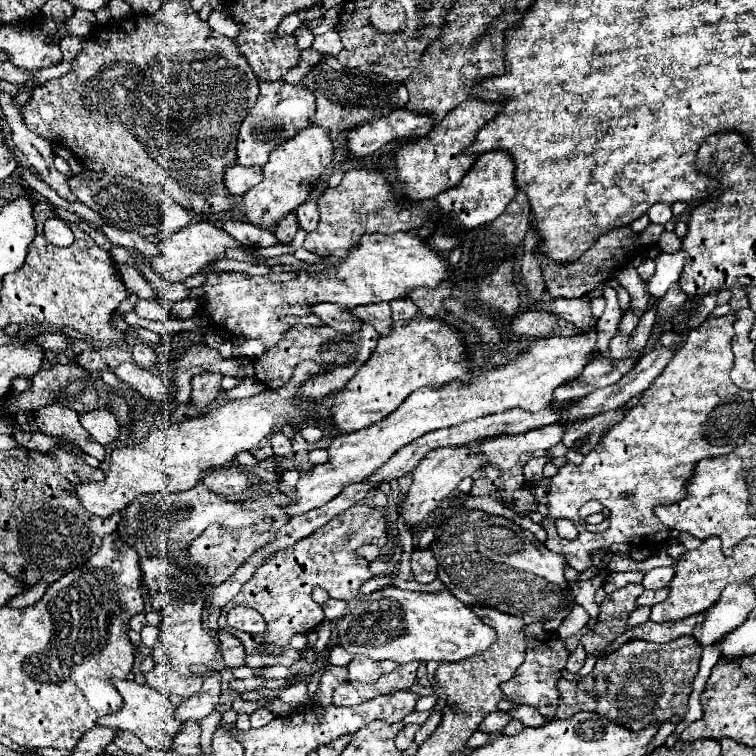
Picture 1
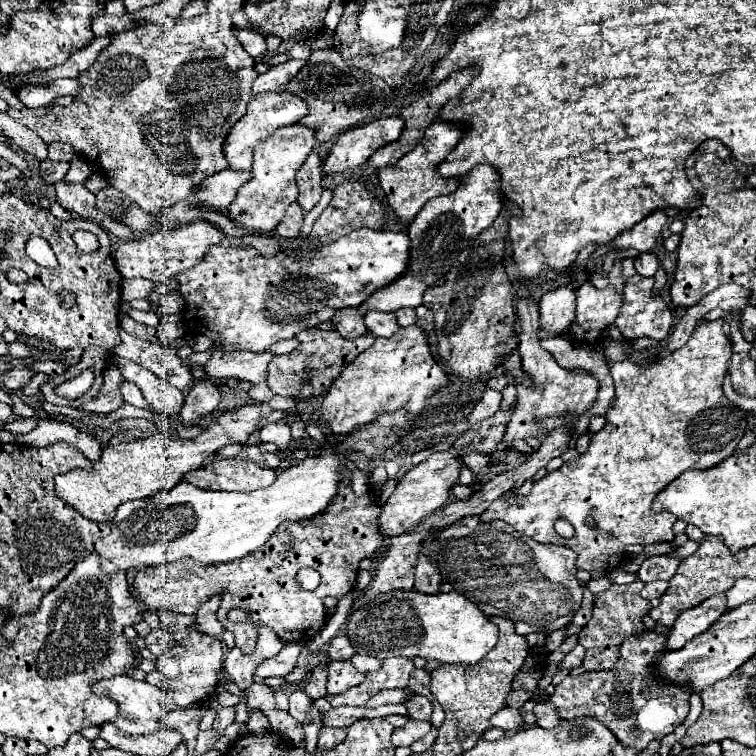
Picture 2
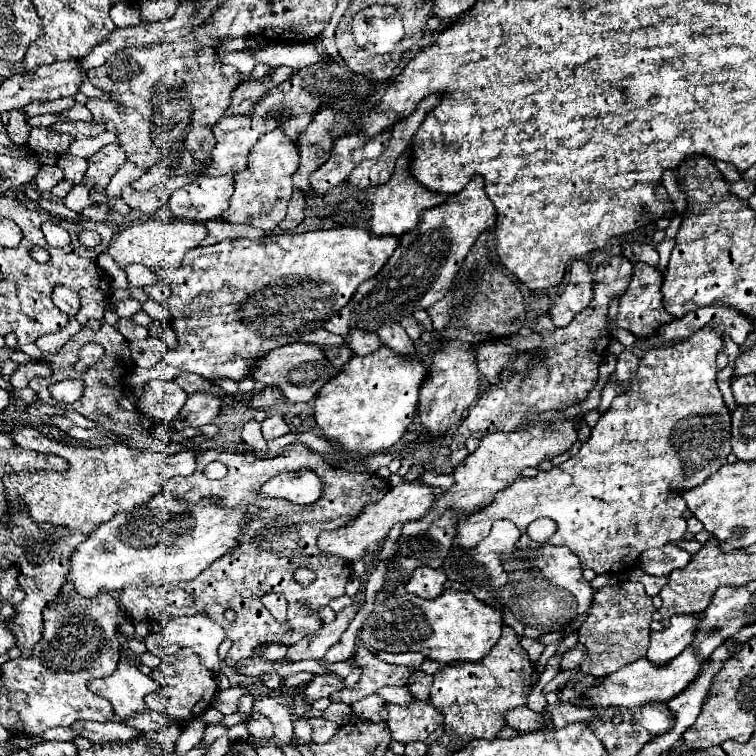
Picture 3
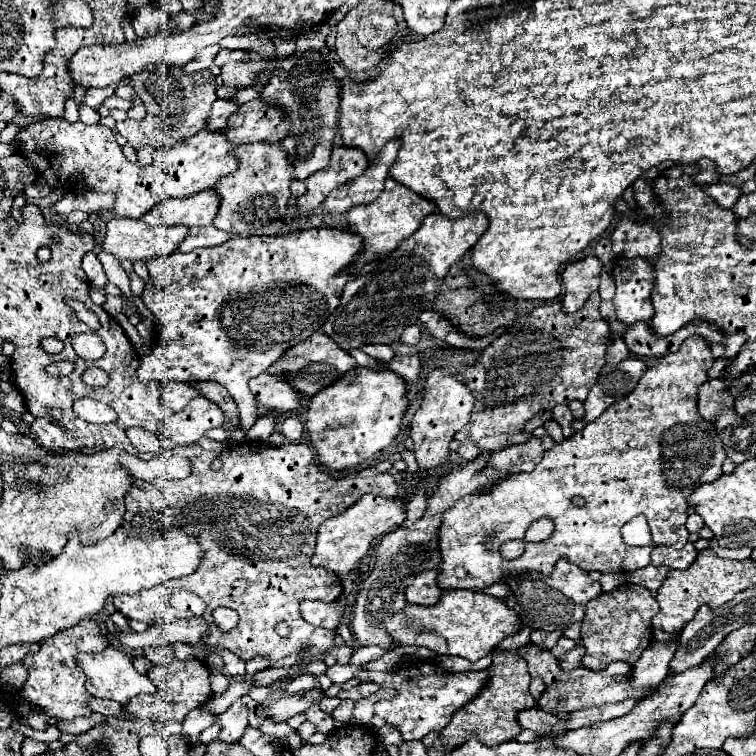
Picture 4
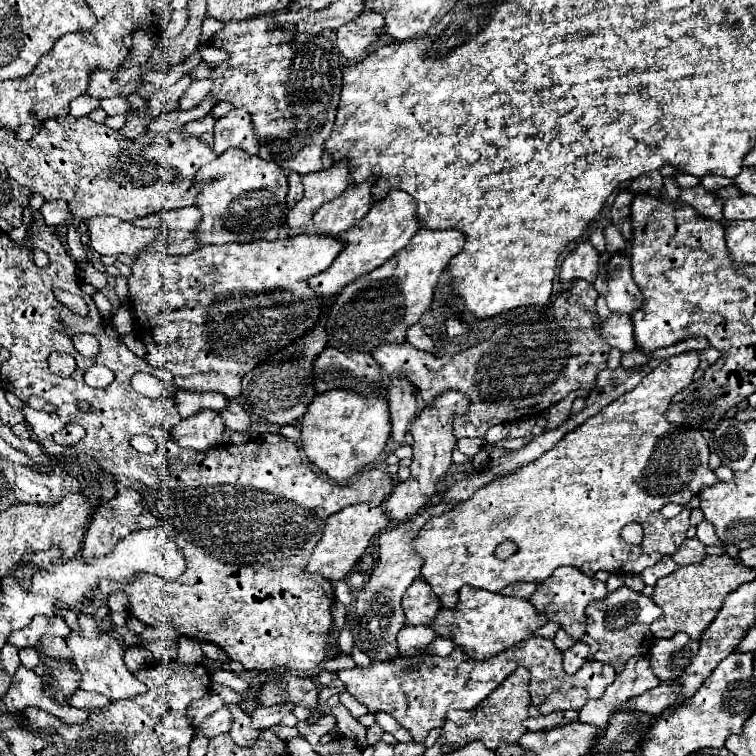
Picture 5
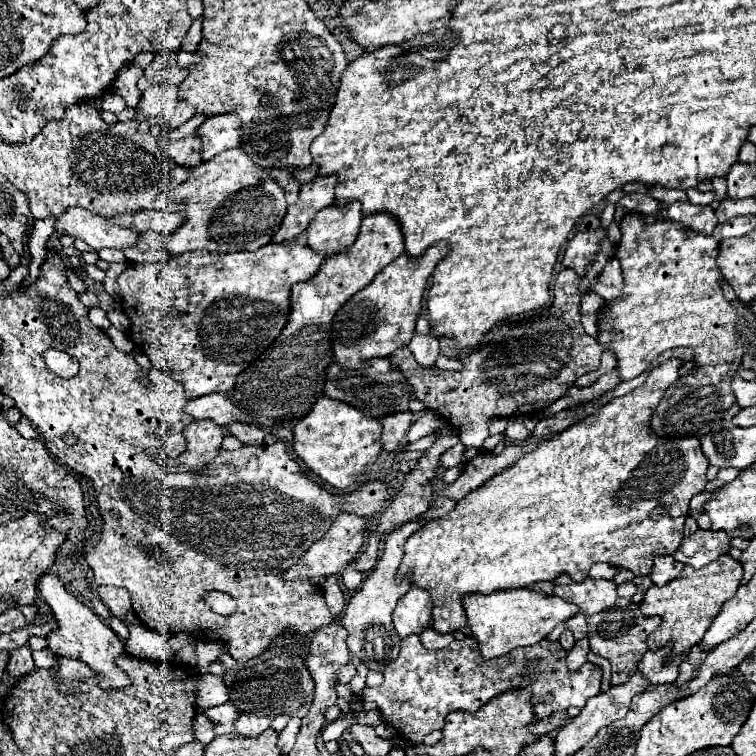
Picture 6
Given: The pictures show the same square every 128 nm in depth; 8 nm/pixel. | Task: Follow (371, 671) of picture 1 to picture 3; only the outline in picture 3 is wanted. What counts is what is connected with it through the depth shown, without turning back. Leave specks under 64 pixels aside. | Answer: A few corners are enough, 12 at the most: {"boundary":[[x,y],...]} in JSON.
{"boundary":[[314,676],[306,686],[306,702],[328,698],[344,688],[344,678]]}

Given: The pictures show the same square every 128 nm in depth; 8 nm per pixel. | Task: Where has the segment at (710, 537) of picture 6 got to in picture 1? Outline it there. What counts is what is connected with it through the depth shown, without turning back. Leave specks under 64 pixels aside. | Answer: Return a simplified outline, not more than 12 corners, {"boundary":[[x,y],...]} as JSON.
{"boundary":[[674,568],[646,572],[642,586],[660,590],[670,584]]}

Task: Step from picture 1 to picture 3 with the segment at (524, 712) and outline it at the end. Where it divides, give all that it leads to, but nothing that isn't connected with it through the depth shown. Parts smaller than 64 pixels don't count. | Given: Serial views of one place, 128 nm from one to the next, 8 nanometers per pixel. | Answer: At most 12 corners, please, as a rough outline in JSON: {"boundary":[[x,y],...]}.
{"boundary":[[548,704],[546,712],[554,728],[572,722],[590,722],[594,710],[572,704]]}

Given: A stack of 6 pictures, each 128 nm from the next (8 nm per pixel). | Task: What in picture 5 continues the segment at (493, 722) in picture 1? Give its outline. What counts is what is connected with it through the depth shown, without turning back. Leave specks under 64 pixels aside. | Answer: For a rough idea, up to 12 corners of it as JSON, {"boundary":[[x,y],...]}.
{"boundary":[[564,712],[524,720],[532,732],[552,730],[564,722]]}

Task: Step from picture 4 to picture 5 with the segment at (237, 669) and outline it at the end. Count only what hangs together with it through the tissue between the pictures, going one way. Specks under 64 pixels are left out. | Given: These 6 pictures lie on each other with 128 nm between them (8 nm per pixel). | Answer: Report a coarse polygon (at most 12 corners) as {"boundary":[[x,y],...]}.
{"boundary":[[202,642],[204,656],[230,662],[226,652],[210,642]]}

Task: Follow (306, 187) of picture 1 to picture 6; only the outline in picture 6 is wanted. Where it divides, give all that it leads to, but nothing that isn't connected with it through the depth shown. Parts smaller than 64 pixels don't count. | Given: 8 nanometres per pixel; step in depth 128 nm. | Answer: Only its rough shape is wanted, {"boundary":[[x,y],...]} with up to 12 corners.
{"boundary":[[242,148],[198,164],[174,194],[168,252],[254,252],[288,206]]}

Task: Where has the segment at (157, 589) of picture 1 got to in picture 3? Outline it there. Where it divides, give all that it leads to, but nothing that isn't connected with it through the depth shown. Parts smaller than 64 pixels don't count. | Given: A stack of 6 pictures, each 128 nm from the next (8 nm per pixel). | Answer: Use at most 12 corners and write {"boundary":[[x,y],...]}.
{"boundary":[[190,648],[152,672],[150,710],[176,722],[200,716],[218,690]]}

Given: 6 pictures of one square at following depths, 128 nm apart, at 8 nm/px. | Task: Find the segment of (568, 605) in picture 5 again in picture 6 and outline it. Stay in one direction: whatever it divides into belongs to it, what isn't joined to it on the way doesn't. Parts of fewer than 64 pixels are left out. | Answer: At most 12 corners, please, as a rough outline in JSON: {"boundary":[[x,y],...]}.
{"boundary":[[568,574],[554,580],[554,596],[578,606],[566,622],[576,640],[586,636],[586,618],[612,608],[612,580]]}

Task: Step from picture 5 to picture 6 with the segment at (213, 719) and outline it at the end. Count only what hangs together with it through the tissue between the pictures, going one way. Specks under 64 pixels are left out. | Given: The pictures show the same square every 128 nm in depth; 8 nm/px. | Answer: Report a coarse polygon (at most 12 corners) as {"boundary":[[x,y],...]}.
{"boundary":[[204,714],[194,718],[194,734],[198,742],[212,742],[212,720]]}

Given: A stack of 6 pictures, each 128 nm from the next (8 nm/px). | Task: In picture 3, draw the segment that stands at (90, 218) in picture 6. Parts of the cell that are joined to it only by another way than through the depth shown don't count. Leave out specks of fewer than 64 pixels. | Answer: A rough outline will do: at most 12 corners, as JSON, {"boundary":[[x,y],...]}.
{"boundary":[[148,220],[108,246],[124,270],[180,268],[208,236],[202,222]]}

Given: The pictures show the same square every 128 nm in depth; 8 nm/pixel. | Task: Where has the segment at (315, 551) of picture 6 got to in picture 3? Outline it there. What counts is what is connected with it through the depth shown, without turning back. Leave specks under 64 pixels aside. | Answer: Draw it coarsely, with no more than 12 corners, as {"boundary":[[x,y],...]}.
{"boundary":[[402,482],[348,526],[322,532],[324,554],[360,560],[394,524],[422,518],[436,494]]}

